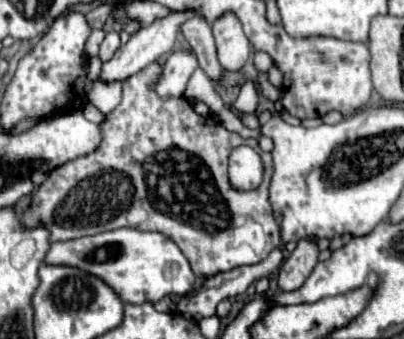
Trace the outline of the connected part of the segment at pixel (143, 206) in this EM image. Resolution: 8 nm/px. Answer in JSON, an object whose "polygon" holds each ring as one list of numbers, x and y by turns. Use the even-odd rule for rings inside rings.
{"polygon":[[151,63,125,79,119,107,101,121,101,145,85,157,55,167,33,191,39,225,49,229,51,243,121,227,159,231,179,245,197,277,263,261,281,243,279,219,273,219,267,199,271,153,263,153,255,139,241,139,227,131,217,119,197,115,185,97,163,99,155,93,159,75,161,65],[239,145,253,147,263,159,265,177,255,191,237,191,229,183,227,159],[249,219,261,225,265,245,255,245,253,251,231,247,233,229]]}

